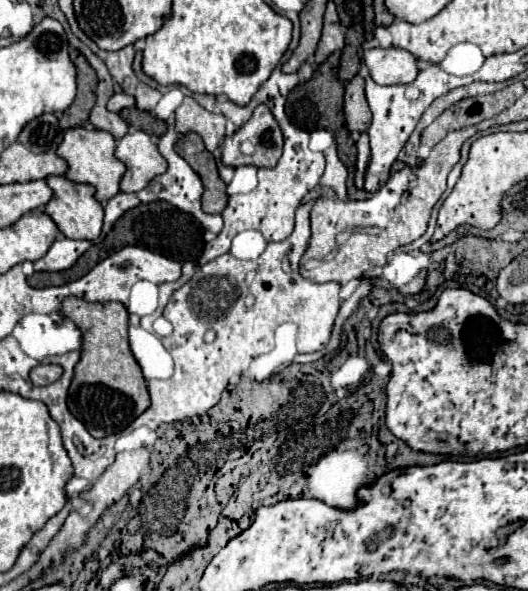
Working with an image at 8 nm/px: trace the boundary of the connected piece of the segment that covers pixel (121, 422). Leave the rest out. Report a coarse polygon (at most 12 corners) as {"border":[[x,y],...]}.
{"border":[[63,299],[83,331],[67,407],[93,437],[149,407],[123,303]]}

